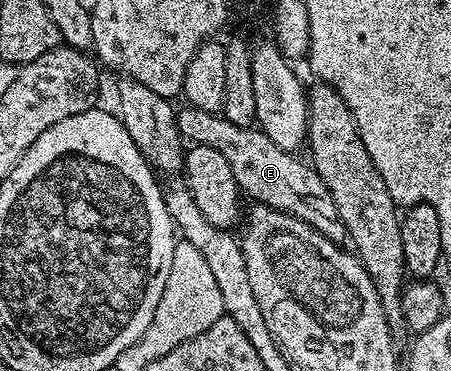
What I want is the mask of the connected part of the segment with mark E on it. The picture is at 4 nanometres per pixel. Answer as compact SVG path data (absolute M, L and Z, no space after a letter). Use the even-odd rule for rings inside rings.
M183 105L178 108L175 117L175 128L188 144L217 149L229 161L229 169L233 169L233 177L237 181L240 192L247 195L256 204L272 207L278 211L289 213L301 221L305 221L315 231L320 231L334 243L342 244L345 232L339 222L335 207L330 201L331 190L321 181L315 168L303 163L294 154L277 149L269 137L260 131L258 126L238 127L226 119L221 113L206 111L200 107Z

